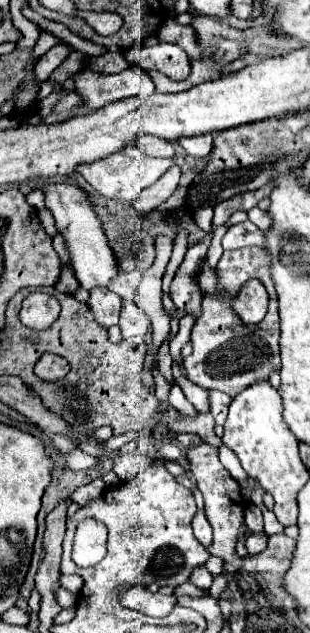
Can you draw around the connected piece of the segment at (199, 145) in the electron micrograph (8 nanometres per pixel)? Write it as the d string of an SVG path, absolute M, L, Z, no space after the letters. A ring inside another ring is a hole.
M202 135L202 137L182 137L178 141L184 151L192 157L208 157L212 151L212 135Z

